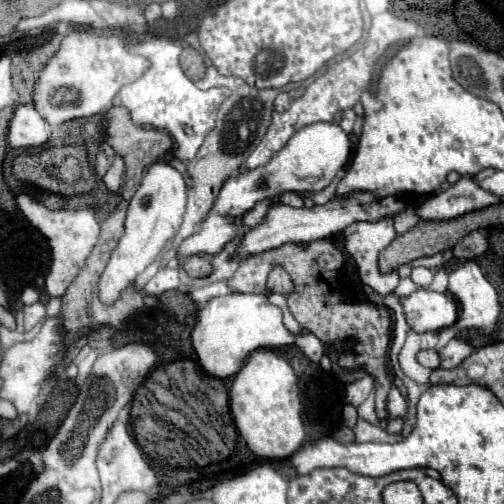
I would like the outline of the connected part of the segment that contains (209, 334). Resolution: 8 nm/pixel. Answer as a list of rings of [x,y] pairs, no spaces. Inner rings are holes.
[[[228,294],[210,300],[200,312],[196,328],[192,330],[192,344],[198,350],[198,360],[202,368],[216,376],[228,378],[234,376],[244,360],[260,348],[284,350],[294,344],[294,336],[282,322],[282,310],[268,302],[266,294]]]

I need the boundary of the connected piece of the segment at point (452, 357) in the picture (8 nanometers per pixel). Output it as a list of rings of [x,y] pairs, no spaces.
[[[450,340],[446,348],[440,350],[440,358],[442,358],[442,368],[456,368],[464,358],[468,358],[474,352],[474,348],[470,344],[466,344],[464,340]]]

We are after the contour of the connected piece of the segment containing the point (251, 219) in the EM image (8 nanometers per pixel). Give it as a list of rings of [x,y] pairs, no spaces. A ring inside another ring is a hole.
[[[260,202],[260,204],[256,204],[256,208],[254,208],[252,212],[248,212],[248,216],[244,218],[244,224],[250,226],[250,228],[262,224],[264,218],[266,218],[266,214],[268,214],[268,206],[270,206],[268,202]]]

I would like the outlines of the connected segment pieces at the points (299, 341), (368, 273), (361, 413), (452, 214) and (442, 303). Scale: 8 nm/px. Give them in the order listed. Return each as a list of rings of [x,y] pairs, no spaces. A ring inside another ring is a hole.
[[[306,332],[306,334],[300,336],[300,338],[296,338],[296,346],[298,346],[312,362],[320,362],[320,358],[322,358],[322,354],[324,354],[322,342],[320,342],[314,334],[310,334],[310,332]]]
[[[386,216],[376,222],[356,222],[344,228],[344,248],[354,258],[360,278],[366,286],[376,290],[380,296],[388,296],[398,286],[398,272],[392,270],[388,276],[382,276],[378,268],[378,254],[394,238],[392,218]]]
[[[372,392],[372,394],[366,398],[366,402],[358,408],[358,418],[366,420],[366,422],[370,422],[370,424],[380,426],[380,420],[376,418],[376,412],[374,412],[374,392]]]
[[[462,176],[454,186],[420,204],[418,214],[424,220],[450,220],[498,202],[500,200],[490,192],[484,192],[472,176]]]
[[[416,290],[404,298],[404,316],[414,332],[438,332],[458,320],[458,304],[452,296],[434,290]]]

